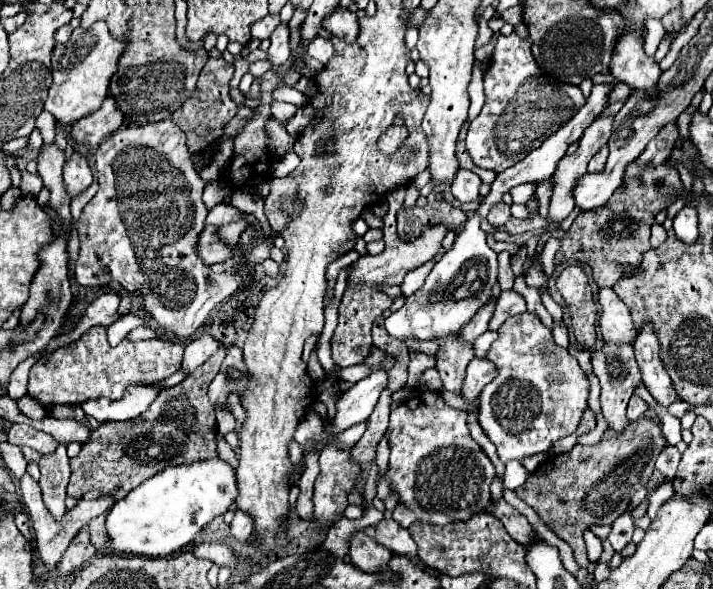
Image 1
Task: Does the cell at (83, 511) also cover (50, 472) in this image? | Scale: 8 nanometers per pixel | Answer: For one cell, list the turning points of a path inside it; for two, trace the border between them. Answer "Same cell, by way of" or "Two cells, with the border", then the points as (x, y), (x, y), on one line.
Two cells, with the border (38, 482), (42, 491), (43, 503), (49, 510), (49, 513), (55, 518), (56, 524), (63, 520), (68, 510)

